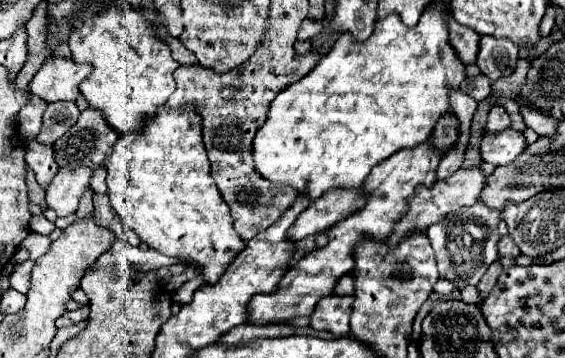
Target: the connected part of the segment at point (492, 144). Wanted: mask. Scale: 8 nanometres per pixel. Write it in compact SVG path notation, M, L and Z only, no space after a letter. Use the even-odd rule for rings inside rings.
M507 127L499 133L491 133L487 129L481 131L481 143L479 143L479 155L483 161L493 165L509 165L515 161L519 153L527 147L527 141L521 131Z

